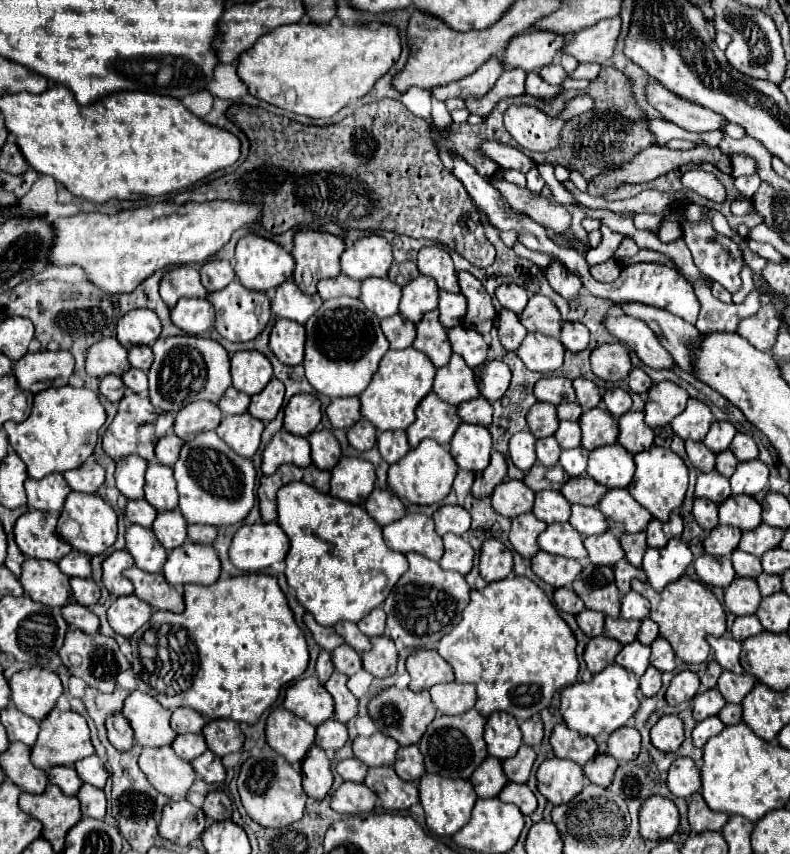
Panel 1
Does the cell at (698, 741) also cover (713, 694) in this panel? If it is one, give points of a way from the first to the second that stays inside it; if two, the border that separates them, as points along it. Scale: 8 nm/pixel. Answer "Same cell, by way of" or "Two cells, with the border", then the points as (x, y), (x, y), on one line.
Two cells, with the border (696, 722), (704, 721), (705, 719), (707, 719), (707, 717), (717, 716)

